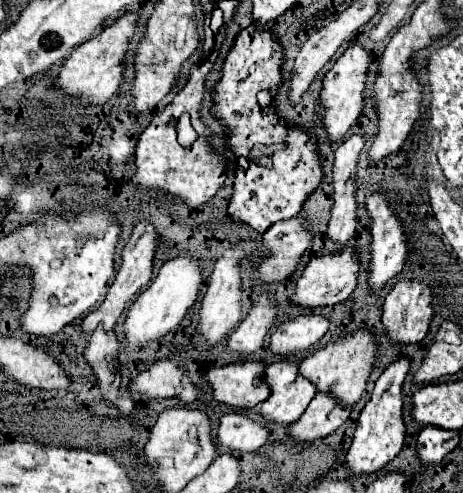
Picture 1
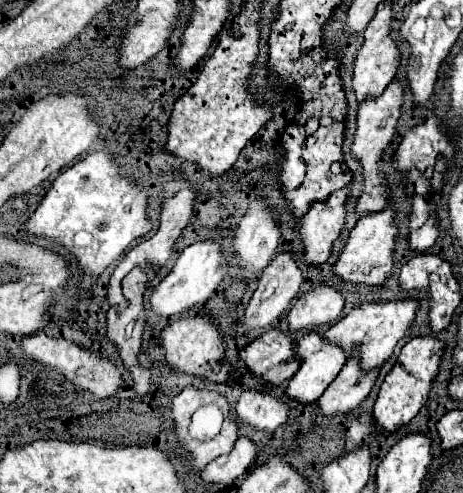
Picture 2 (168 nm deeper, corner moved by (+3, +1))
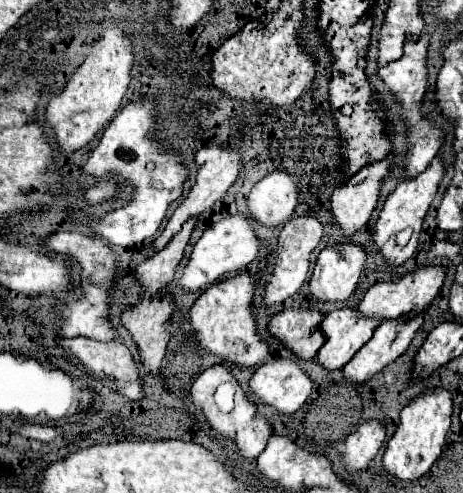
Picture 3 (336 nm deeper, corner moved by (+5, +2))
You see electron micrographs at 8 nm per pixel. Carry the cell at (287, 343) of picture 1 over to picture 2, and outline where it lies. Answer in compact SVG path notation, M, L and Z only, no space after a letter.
M317 286L301 296L287 314L291 332L311 332L323 324L331 324L343 310L343 296L331 286Z

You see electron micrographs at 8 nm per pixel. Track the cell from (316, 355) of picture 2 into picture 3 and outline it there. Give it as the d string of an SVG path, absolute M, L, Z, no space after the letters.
M343 307L327 313L321 323L327 341L321 347L317 361L327 369L345 367L351 357L371 339L377 327L379 323L375 323L375 319L363 319L357 307Z

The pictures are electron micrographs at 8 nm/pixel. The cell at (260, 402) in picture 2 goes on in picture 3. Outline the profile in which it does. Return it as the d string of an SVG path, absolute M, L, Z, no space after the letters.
M295 355L265 361L257 367L249 385L263 403L285 415L295 413L313 391L313 381L303 367L303 359Z

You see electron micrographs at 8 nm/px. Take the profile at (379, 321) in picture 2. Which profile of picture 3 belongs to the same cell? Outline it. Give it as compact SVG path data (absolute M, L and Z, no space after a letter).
M439 265L439 267L423 267L411 273L405 273L401 279L397 281L381 281L375 283L363 297L363 301L359 303L359 311L365 317L373 317L377 321L383 319L407 319L417 315L419 311L423 311L439 293L443 281L447 275L447 267Z

